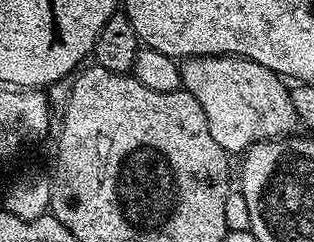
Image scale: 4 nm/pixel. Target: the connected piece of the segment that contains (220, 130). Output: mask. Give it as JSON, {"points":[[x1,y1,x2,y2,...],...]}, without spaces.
{"points":[[231,54,185,58,180,62,180,84,202,104,210,136,214,136,218,148,227,150,229,155,243,155,255,142,283,138,297,129,292,95,285,79,254,60]]}

